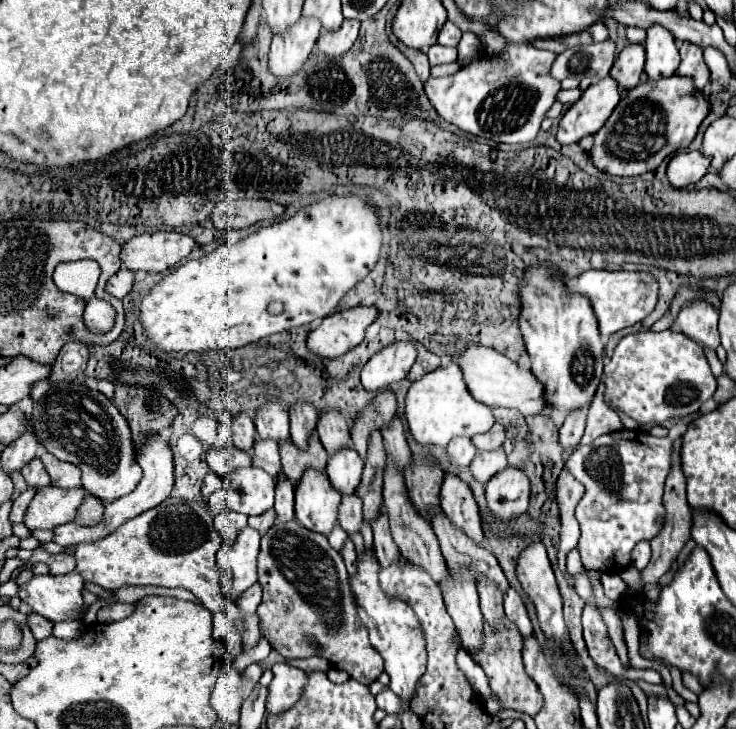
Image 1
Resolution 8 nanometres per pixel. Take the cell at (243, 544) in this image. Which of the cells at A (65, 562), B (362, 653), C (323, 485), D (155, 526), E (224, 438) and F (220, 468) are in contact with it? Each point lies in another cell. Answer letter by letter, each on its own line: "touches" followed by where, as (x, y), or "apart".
A: apart
B: touches (257, 558)
C: apart
D: touches (230, 603)
E: apart
F: apart

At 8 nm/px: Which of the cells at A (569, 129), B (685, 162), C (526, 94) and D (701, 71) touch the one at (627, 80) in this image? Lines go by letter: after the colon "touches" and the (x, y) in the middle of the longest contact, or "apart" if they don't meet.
A: touches (615, 81)
B: apart
C: apart
D: apart

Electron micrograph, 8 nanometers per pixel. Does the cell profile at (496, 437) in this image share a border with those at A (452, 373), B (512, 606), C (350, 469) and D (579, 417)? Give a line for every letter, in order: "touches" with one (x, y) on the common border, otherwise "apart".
A: touches (484, 431)
B: apart
C: apart
D: apart

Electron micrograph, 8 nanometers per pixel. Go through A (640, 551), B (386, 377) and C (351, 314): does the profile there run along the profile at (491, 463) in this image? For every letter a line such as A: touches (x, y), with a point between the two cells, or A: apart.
A: apart
B: apart
C: apart

